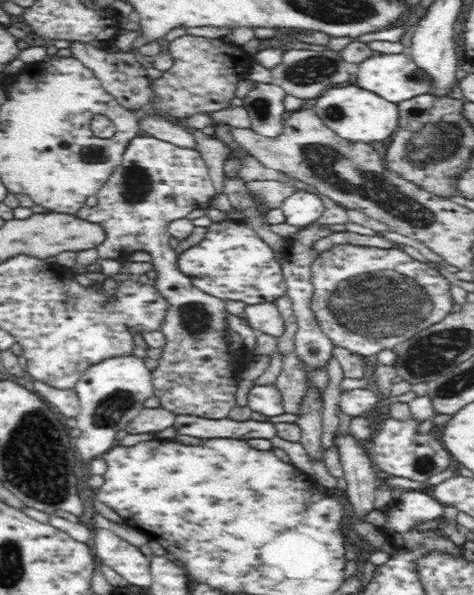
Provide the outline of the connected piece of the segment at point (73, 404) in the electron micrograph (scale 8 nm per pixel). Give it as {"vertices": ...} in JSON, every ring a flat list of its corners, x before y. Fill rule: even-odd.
{"vertices":[[32,380,33,392,37,394,55,410,57,414,73,418,80,411,80,400,73,388,53,388,39,380]]}

